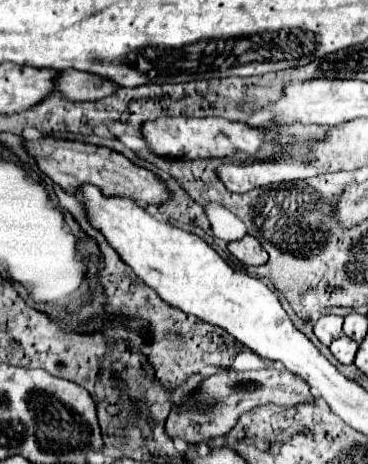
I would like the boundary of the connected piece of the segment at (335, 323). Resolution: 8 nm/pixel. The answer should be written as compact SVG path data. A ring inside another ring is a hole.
M333 314L321 316L313 326L313 332L325 346L329 346L335 338L341 336L341 324L343 324L341 316L333 316Z

